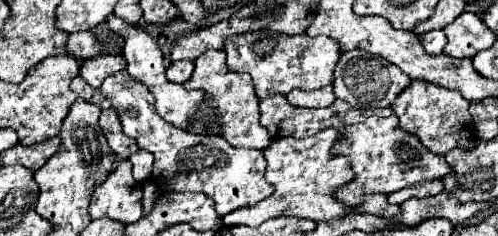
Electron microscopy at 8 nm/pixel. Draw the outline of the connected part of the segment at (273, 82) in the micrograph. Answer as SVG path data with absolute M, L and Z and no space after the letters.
M271 30L245 32L225 38L223 50L227 52L227 66L233 72L247 72L253 78L255 94L267 98L271 94L287 94L293 88L317 90L333 82L333 70L341 56L339 46L331 38L323 36L287 36Z

